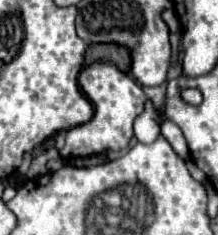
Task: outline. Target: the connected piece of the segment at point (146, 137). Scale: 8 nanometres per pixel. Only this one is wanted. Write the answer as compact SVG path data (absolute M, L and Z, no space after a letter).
M147 102L143 114L137 116L133 124L133 132L137 141L145 144L155 141L160 135L159 116L151 102Z

